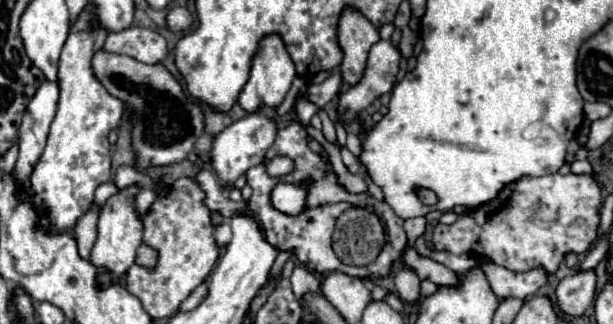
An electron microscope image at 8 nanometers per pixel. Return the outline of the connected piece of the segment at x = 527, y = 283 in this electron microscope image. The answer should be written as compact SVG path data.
M487 259L481 261L481 269L485 271L489 285L499 299L507 299L507 297L527 299L529 295L535 295L547 283L547 273L543 269L515 273Z

